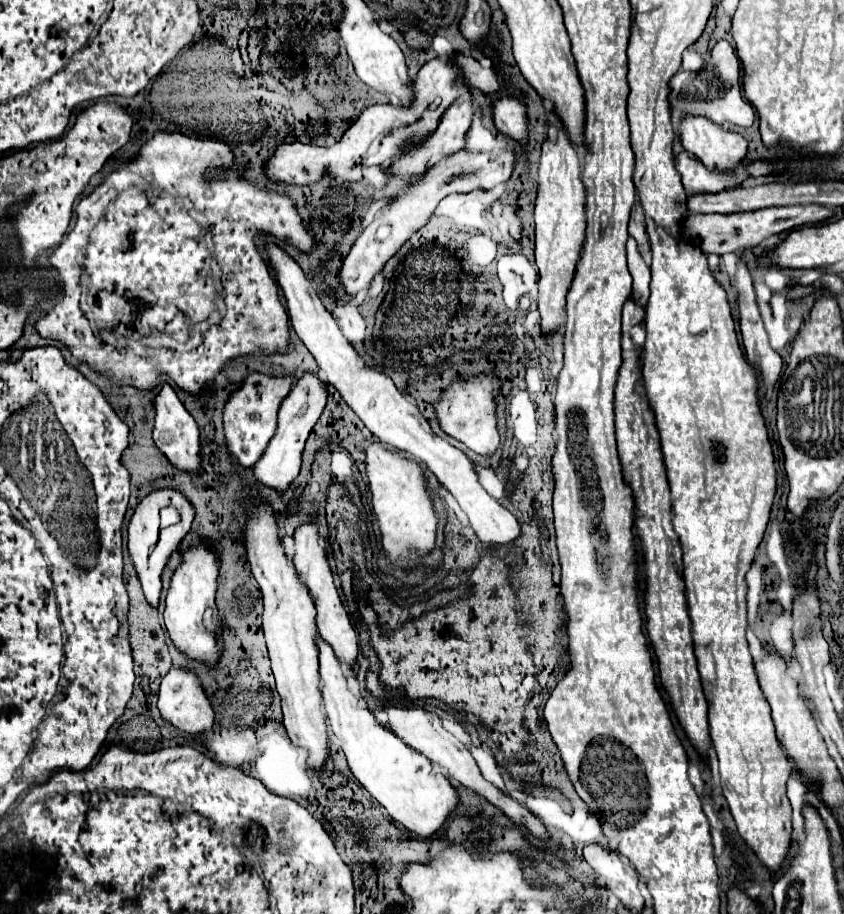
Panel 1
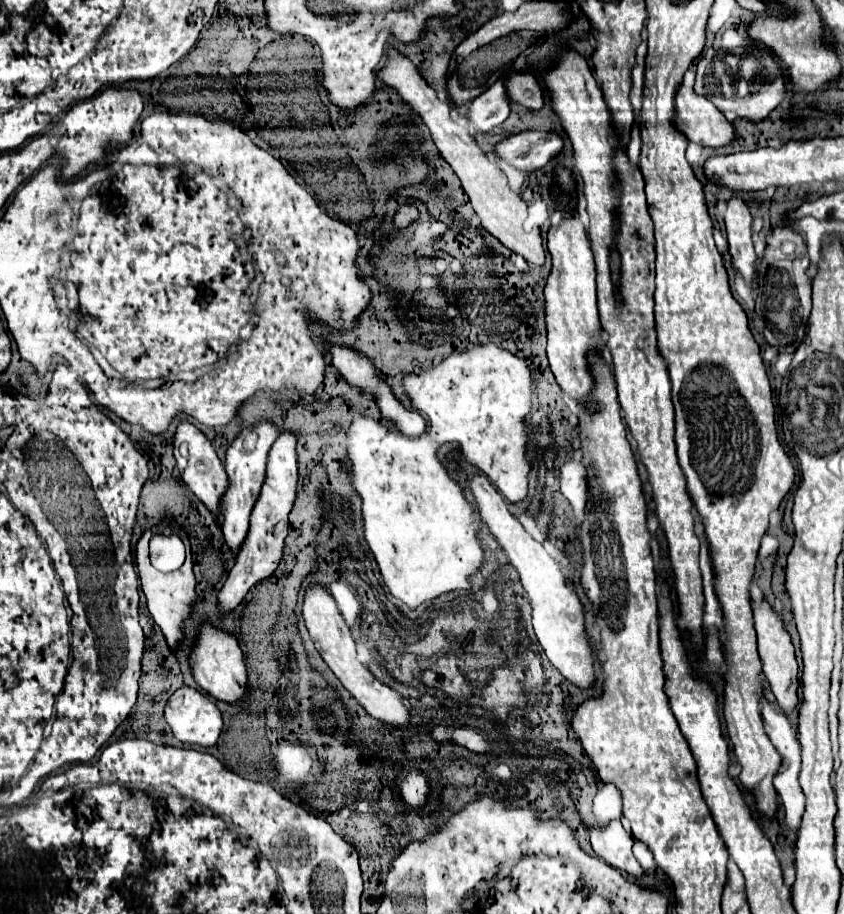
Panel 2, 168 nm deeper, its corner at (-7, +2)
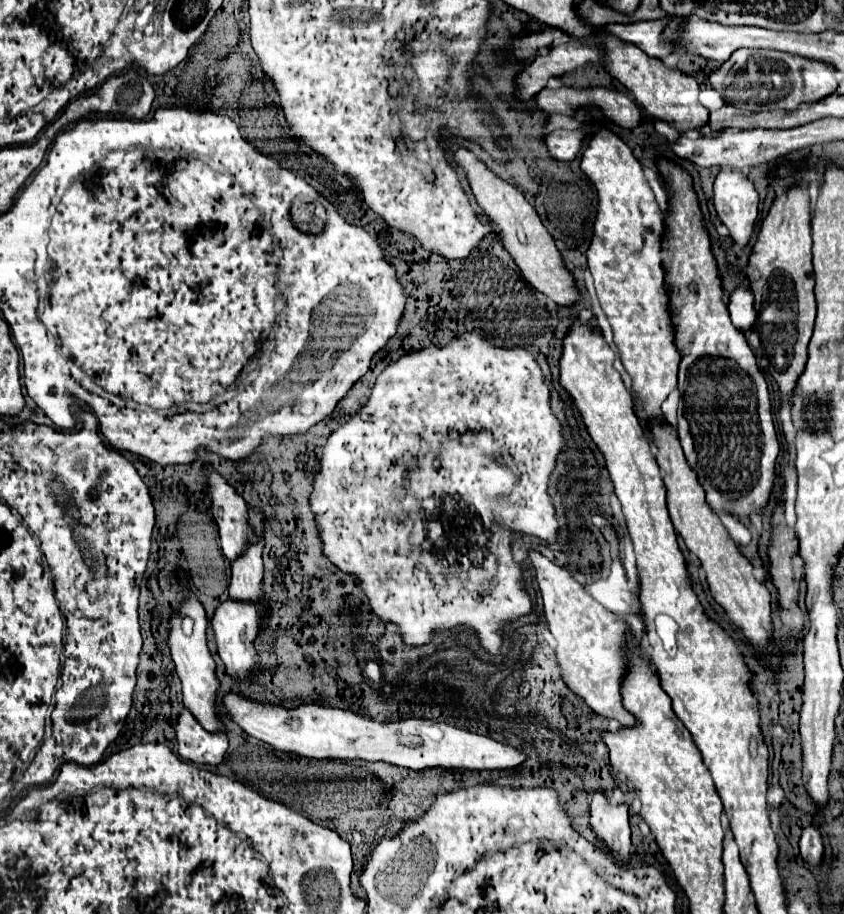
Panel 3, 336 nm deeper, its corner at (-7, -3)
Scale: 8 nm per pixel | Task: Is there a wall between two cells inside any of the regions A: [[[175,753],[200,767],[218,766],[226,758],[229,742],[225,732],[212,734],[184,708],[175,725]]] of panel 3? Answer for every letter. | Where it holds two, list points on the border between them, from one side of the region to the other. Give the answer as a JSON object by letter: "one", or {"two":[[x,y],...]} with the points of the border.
{"A":"one"}

